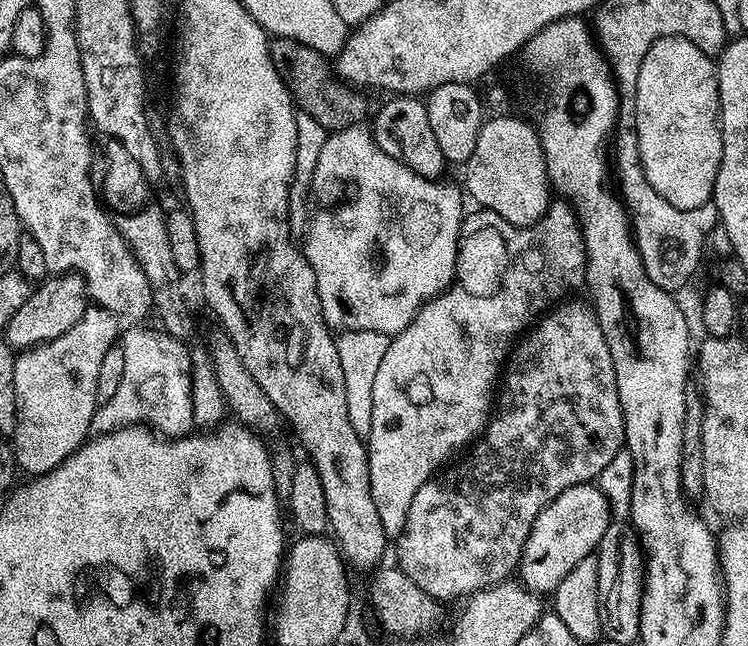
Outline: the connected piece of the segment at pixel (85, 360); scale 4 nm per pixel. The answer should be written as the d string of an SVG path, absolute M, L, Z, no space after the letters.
M89 306L66 330L37 348L25 348L14 362L16 467L29 477L54 470L89 439L97 410L98 369L106 350L117 347L121 321L110 310Z

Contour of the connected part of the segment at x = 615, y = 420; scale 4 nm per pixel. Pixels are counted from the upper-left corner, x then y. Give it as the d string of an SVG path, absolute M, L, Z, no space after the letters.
M564 302L553 307L539 322L533 323L527 329L523 339L513 347L506 361L506 373L503 382L499 385L498 399L495 401L490 421L479 439L471 445L467 453L469 456L465 460L457 459L451 466L445 467L431 480L427 480L418 490L418 494L414 494L414 502L410 502L404 529L394 544L395 563L404 571L406 578L414 582L414 586L418 586L423 592L433 596L435 600L447 602L447 600L458 599L459 601L461 598L473 596L483 588L490 588L494 584L507 581L511 577L508 575L511 572L513 575L514 569L519 565L520 555L526 546L526 538L540 511L554 498L558 498L562 490L570 490L570 486L595 481L612 459L621 455L625 447L622 402L618 398L618 382L614 362L610 358L610 346L606 346L606 338L602 334L602 326L598 322L595 311L587 303L584 303L585 305L568 303Z

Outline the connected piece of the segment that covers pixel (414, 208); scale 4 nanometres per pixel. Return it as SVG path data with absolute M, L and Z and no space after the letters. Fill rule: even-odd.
M367 127L343 128L327 139L312 168L312 221L308 224L308 241L302 244L314 270L324 322L333 330L370 330L391 338L410 326L425 301L445 292L455 280L460 226L466 220L465 197L459 187L427 180L407 168L391 151L376 145ZM412 272L424 272L429 284L428 291L418 297L412 296Z

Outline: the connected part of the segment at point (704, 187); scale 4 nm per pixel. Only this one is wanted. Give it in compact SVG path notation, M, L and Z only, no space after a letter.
M659 36L650 46L650 50L646 50L646 58L642 58L642 66L638 70L638 82L636 83L634 103L636 103L636 132L634 132L634 138L638 142L640 161L644 167L646 182L650 182L650 186L654 190L658 190L661 198L666 202L670 202L670 206L678 206L678 210L694 210L698 206L709 203L712 200L712 191L714 190L714 182L718 174L718 166L722 162L720 95L718 94L716 66L713 57L708 56L702 50L698 50L698 46L684 36Z

